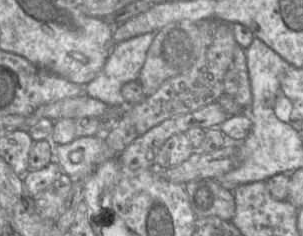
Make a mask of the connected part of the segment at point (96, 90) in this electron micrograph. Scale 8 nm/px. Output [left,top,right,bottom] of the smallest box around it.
[83,33,156,109]

